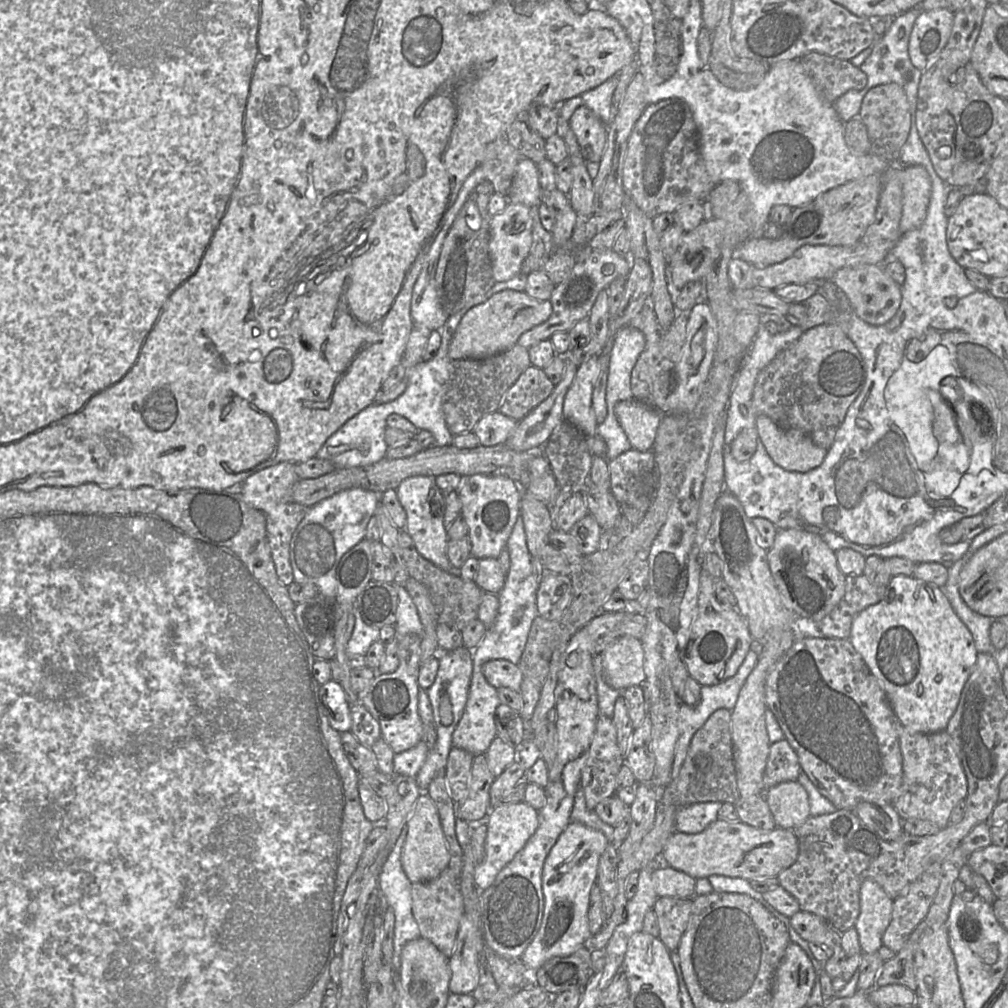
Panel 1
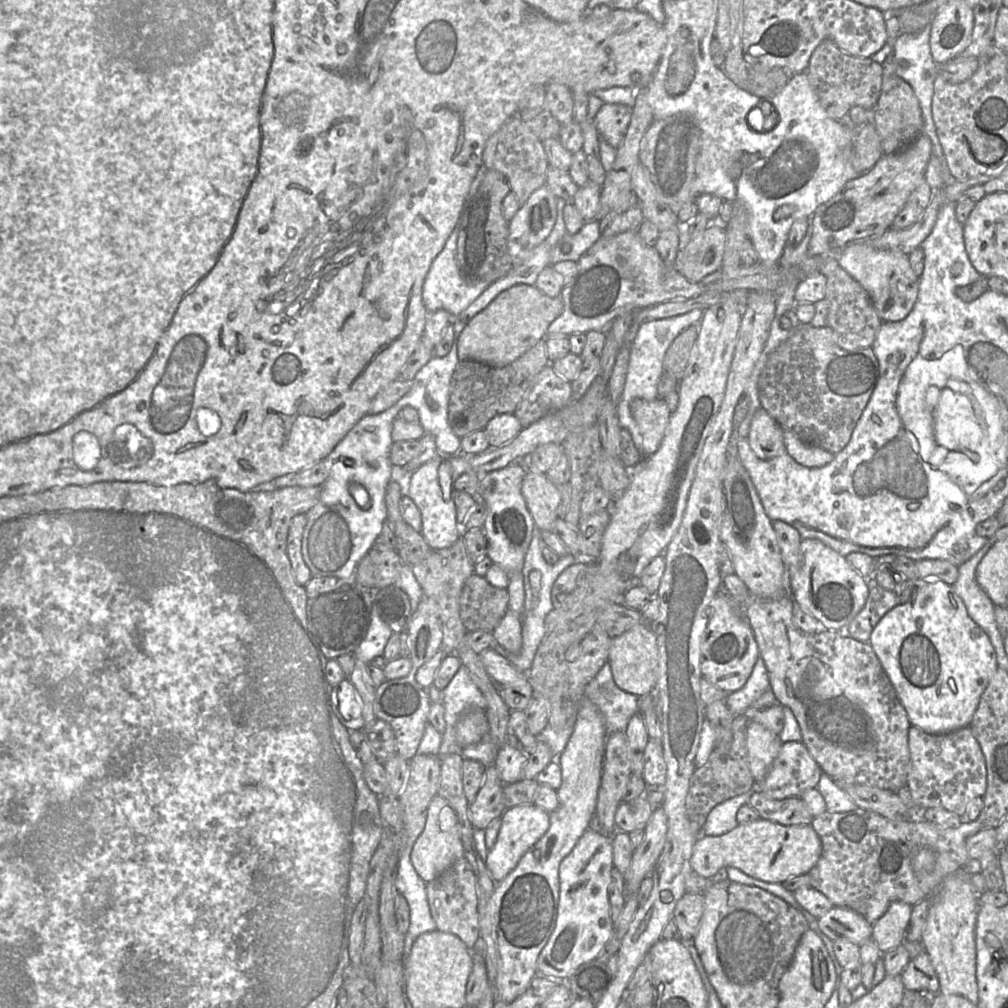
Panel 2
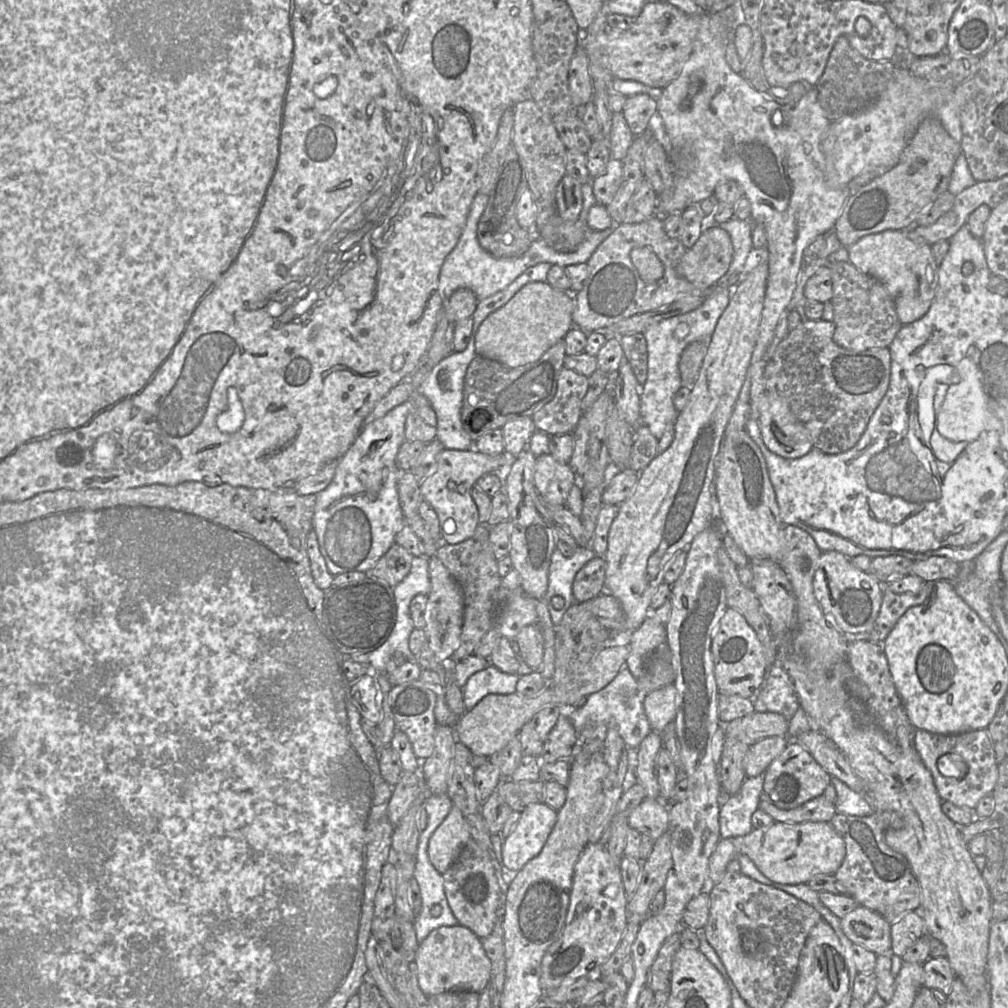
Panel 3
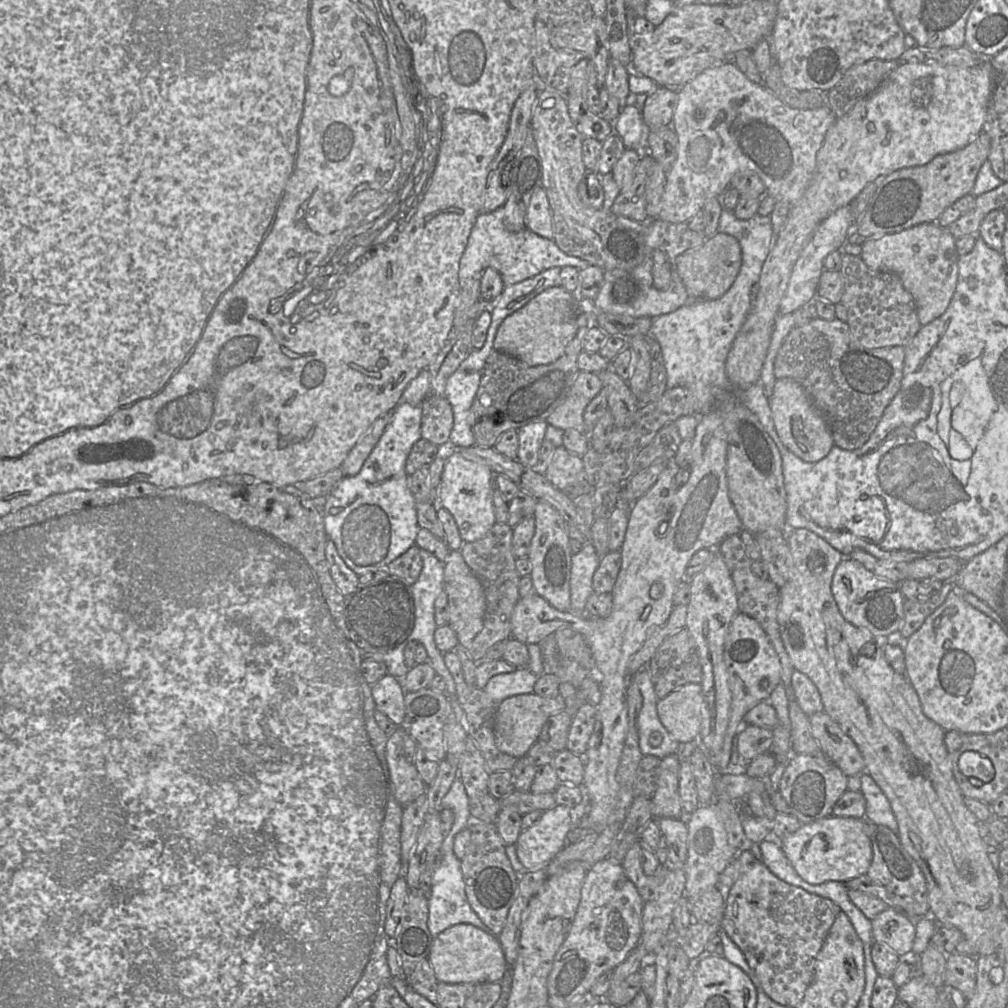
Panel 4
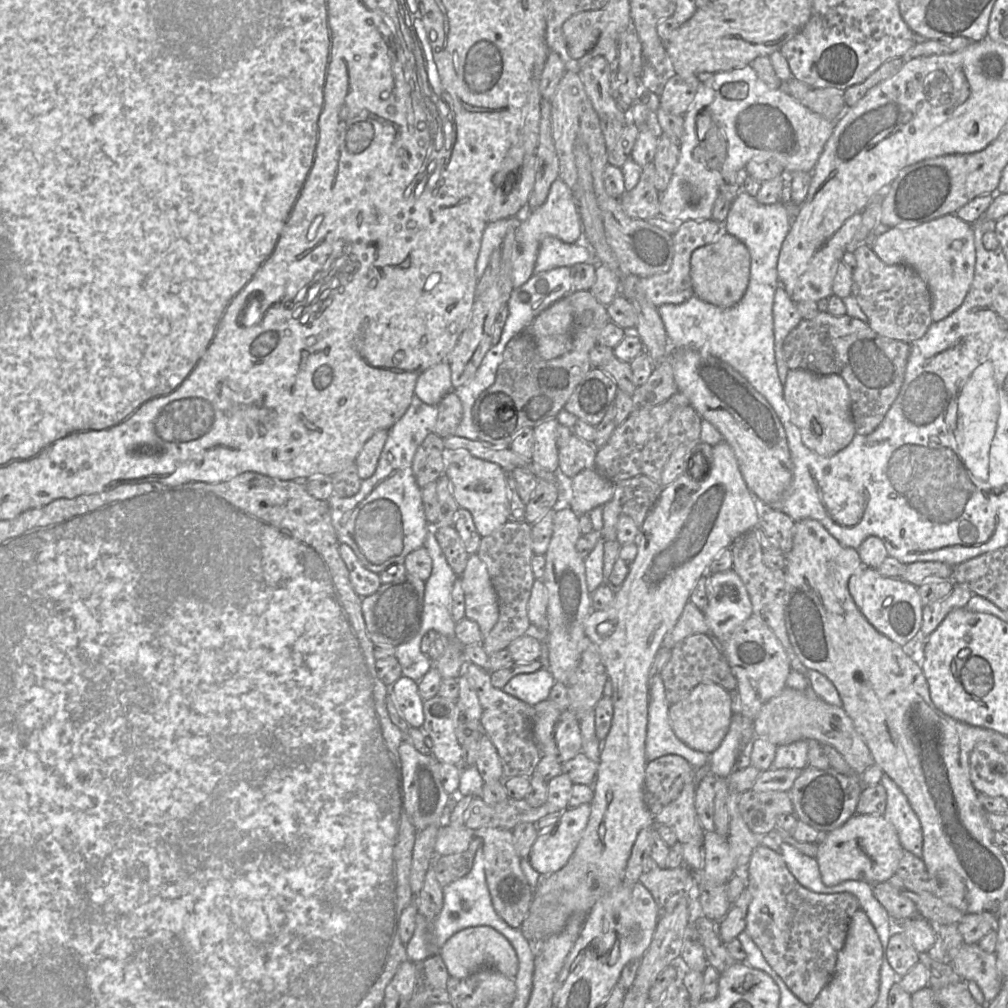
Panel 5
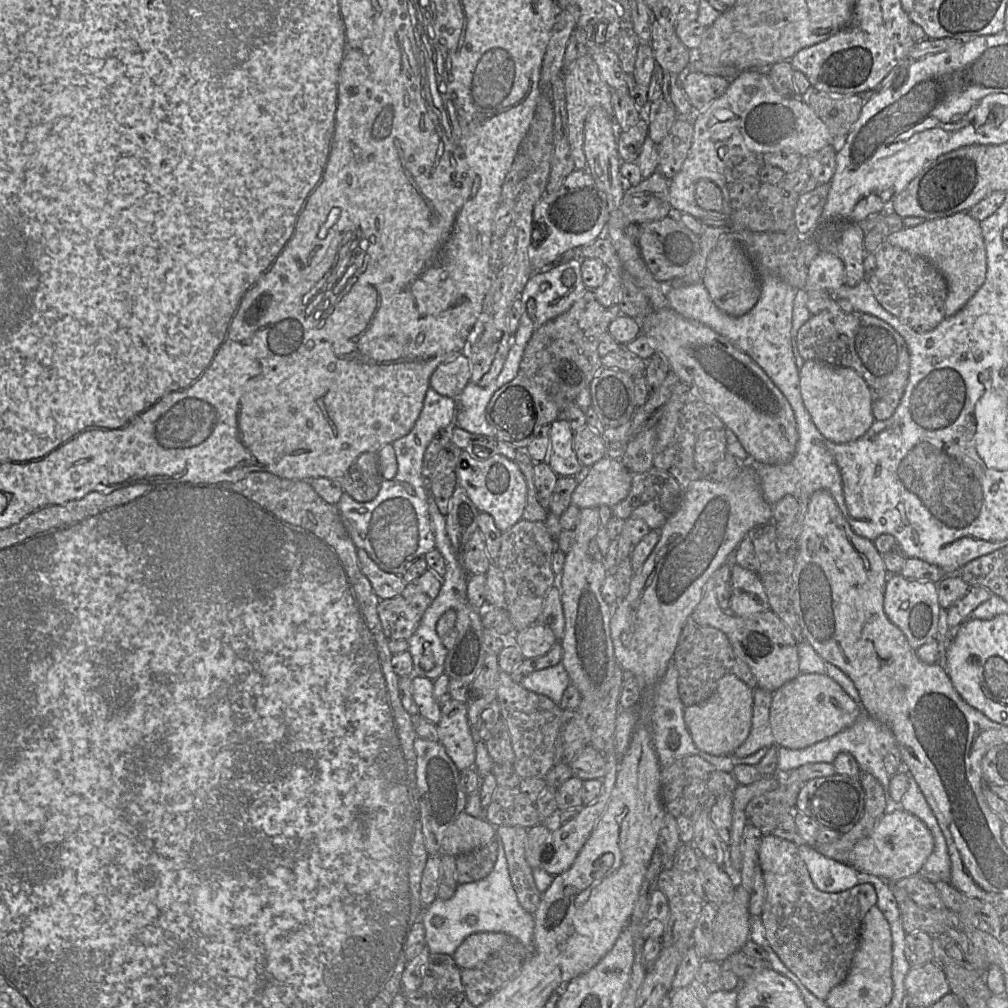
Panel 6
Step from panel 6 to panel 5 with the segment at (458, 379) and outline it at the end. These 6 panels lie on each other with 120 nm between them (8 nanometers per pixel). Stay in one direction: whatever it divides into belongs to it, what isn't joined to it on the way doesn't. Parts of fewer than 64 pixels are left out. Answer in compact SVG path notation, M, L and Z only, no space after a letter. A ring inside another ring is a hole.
M442 362L425 370L419 376L414 394L422 402L437 406L442 398L452 390L450 366Z

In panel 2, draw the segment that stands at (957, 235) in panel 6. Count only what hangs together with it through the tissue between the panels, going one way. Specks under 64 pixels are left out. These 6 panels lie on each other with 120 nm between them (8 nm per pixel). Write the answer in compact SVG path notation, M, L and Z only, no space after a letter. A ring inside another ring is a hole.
M869 240L850 243L838 255L839 267L850 274L868 293L883 322L904 319L913 309L919 291L920 277L910 265L908 254L878 249Z

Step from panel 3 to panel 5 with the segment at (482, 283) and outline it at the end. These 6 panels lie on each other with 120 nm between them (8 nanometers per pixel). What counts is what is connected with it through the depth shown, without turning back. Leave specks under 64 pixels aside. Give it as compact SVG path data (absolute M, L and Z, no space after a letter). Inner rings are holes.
M523 217L501 219L487 223L481 240L481 248L476 262L476 275L478 279L483 275L492 253L500 248L510 227L518 227ZM546 236L540 243L534 273L591 262L596 262L596 259L592 249L584 241L565 243L555 237Z

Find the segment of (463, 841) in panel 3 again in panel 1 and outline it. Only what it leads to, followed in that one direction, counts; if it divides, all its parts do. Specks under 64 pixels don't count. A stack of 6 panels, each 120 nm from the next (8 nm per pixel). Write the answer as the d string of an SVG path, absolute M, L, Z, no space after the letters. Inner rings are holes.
M427 793L416 801L405 826L406 837L401 852L403 870L412 884L428 882L437 878L450 861L450 853L443 833L437 808Z

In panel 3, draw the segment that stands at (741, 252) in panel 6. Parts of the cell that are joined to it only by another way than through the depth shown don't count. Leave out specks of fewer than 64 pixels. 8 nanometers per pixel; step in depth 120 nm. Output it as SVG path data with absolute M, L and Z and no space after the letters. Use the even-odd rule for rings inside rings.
M713 226L687 249L679 260L676 271L693 285L711 289L727 274L733 253L730 235Z

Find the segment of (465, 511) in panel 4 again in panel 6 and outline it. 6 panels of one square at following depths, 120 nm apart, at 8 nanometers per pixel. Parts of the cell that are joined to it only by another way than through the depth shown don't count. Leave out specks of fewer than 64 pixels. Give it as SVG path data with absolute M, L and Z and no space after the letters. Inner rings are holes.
M463 451L454 470L458 486L464 488L467 496L480 512L493 517L499 530L507 531L522 520L527 502L527 483L514 460L501 454L478 458Z

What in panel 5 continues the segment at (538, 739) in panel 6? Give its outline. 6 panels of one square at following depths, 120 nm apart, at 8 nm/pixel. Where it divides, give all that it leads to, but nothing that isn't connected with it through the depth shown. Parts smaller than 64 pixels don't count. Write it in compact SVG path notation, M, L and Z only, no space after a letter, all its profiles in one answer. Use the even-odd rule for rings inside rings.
M466 663L460 677L465 677L469 686L477 693L482 707L480 724L485 735L491 740L501 758L503 777L531 777L543 755L532 734L532 706L507 694L491 684L491 669L480 668Z

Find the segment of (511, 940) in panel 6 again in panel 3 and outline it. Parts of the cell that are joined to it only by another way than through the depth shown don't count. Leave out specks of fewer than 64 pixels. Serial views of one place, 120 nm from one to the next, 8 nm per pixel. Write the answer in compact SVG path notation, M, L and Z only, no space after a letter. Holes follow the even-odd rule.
M442 926L424 939L416 952L414 969L421 990L428 997L453 990L468 990L480 993L489 983L491 961L488 958L482 939L469 928Z

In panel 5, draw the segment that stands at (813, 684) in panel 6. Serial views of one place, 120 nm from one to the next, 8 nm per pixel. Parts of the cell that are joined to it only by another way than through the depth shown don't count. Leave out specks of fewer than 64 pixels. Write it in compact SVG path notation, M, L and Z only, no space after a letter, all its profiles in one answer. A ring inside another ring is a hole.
M785 686L761 707L752 725L756 737L767 739L776 746L806 740L828 744L837 750L852 772L857 774L873 764L868 746L856 731L852 719L845 710L841 706L823 701L809 687L797 690Z

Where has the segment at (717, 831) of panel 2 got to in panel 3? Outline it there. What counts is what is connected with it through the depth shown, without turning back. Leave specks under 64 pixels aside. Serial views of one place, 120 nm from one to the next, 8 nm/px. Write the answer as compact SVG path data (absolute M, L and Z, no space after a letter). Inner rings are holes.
M763 775L747 778L740 791L722 805L719 815L722 839L745 836L754 829L751 818L759 809L763 783Z

